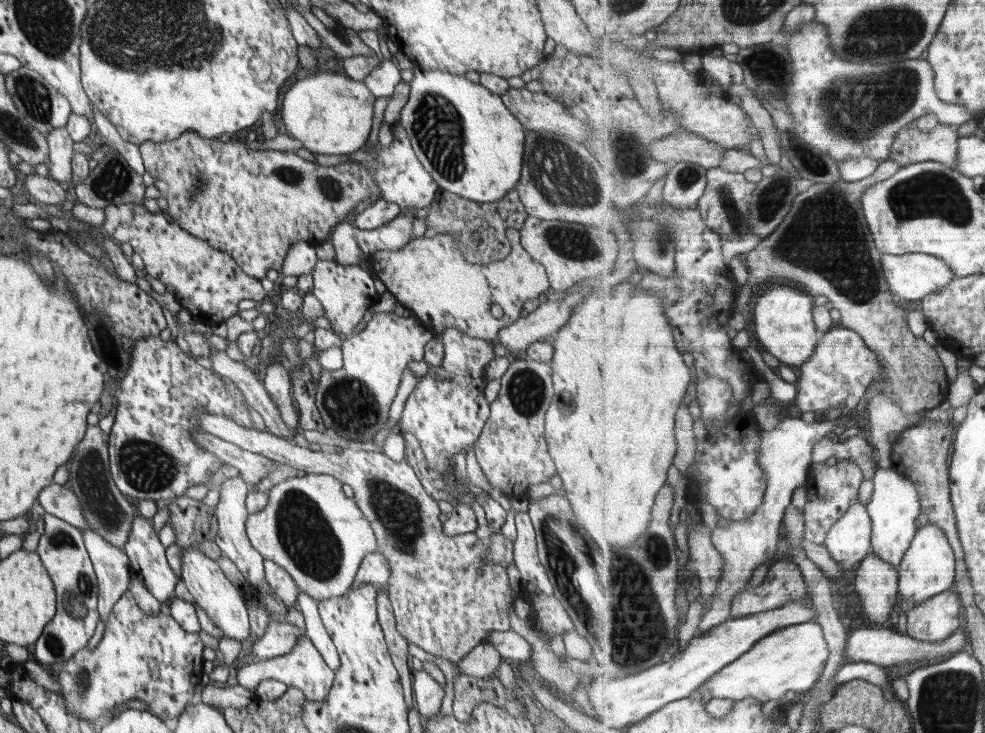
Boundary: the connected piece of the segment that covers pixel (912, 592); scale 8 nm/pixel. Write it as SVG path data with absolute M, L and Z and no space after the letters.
M928 522L918 531L905 561L899 566L902 597L915 604L925 603L938 594L953 589L957 584L957 550L949 534L939 524Z

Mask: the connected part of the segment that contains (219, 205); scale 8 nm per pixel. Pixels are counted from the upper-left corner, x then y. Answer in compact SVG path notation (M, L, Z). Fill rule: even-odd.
M186 131L182 133L176 140L154 142L146 141L139 145L141 157L146 172L150 173L155 179L155 186L160 190L161 197L166 198L168 207L162 212L168 213L180 226L193 234L196 238L201 238L203 241L209 242L214 248L221 250L223 253L230 253L230 256L238 263L238 266L252 278L261 280L266 277L268 270L280 271L283 265L283 259L287 256L288 249L297 242L308 241L315 246L329 239L328 234L338 223L349 221L354 209L360 202L374 203L380 200L381 190L375 183L375 178L371 175L366 164L358 161L347 161L346 164L339 164L336 166L321 166L317 162L312 162L299 157L296 152L278 151L272 149L253 150L249 147L244 147L243 139L232 139L230 143L220 141L220 138L202 138L194 131Z

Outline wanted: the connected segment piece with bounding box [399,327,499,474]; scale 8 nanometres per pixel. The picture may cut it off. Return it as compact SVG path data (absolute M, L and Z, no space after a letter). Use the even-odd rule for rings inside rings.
M454 327L444 329L441 338L444 359L442 359L440 370L443 374L437 376L431 373L417 382L416 388L406 401L399 424L404 435L414 436L420 443L429 468L438 474L446 474L446 472L450 473L455 466L454 454L458 454L461 450L467 452L467 448L478 440L490 416L490 406L484 394L487 384L485 368L495 358L494 345L499 340L496 338L494 343L490 343L490 341L471 338L458 331L458 328L454 329Z

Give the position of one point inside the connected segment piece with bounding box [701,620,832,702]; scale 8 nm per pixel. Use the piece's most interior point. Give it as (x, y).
(795, 658)

